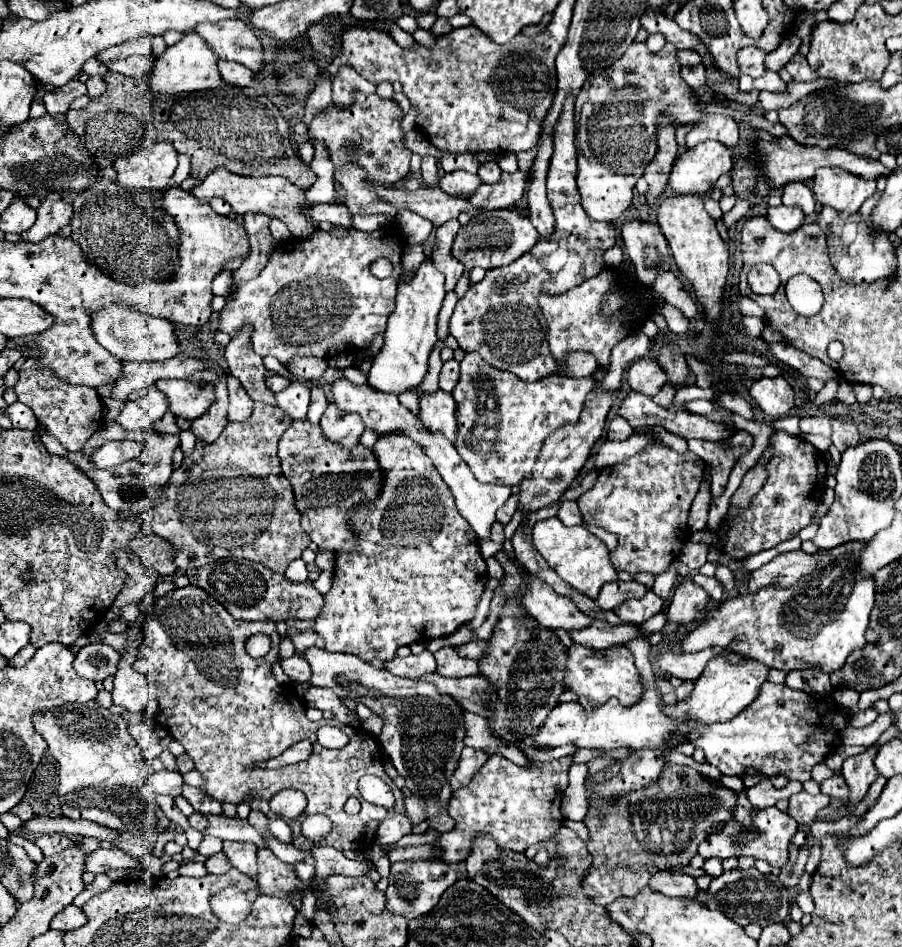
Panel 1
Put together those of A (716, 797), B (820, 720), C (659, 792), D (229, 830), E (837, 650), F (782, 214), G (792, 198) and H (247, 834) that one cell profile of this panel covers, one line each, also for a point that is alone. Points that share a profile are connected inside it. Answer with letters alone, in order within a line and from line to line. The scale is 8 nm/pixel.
A C
B
D H
E
F
G

